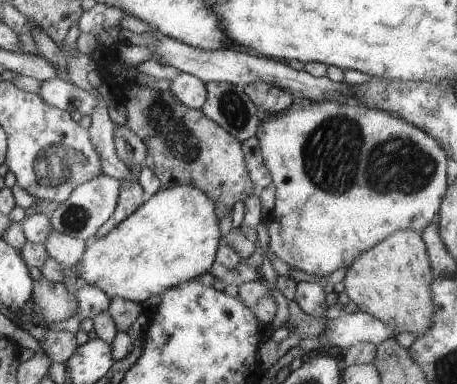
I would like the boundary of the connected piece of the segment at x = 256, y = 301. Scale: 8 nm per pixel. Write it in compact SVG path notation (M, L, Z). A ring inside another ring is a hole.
M258 281L243 283L238 286L238 297L254 312L261 324L271 324L277 314L277 302L267 287Z

